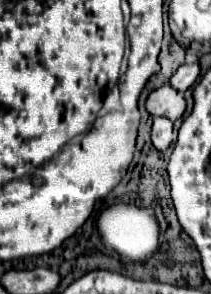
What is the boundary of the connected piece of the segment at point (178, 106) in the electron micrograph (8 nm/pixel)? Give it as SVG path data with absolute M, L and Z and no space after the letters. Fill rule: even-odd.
M170 84L160 86L158 90L152 90L146 100L146 110L152 116L164 116L170 120L176 120L186 110L186 100L180 92L176 92Z

